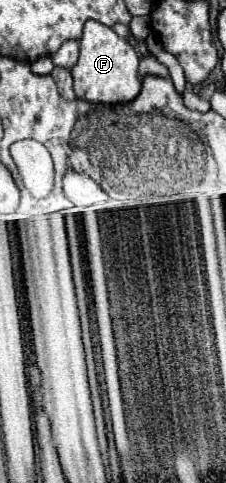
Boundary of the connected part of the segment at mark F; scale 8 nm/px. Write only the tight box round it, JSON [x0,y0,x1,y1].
[72,20,142,104]

